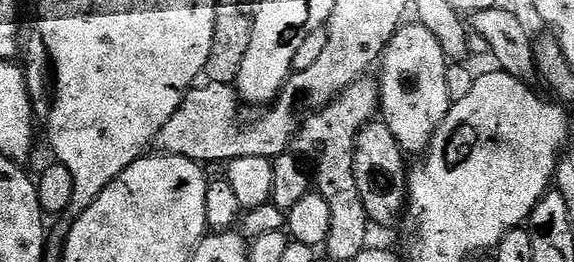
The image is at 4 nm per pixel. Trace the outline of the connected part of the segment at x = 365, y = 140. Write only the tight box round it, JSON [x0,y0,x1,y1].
[355,121,407,227]

